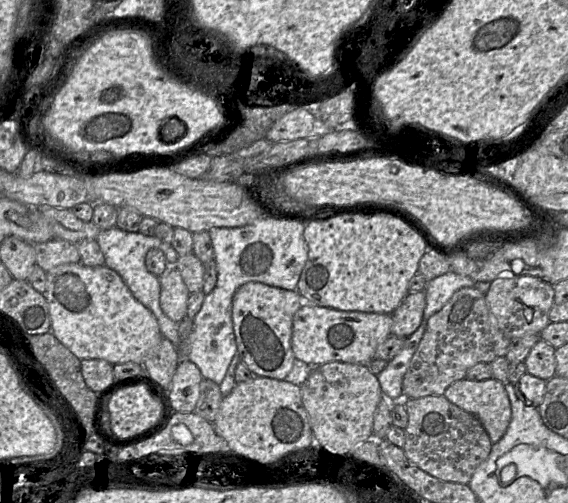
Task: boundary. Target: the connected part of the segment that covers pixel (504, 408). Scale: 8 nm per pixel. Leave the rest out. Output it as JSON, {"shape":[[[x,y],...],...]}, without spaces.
{"shape":[[[495,378],[484,381],[462,379],[447,387],[442,396],[472,415],[492,444],[505,434],[511,420],[511,406],[500,381]]]}

